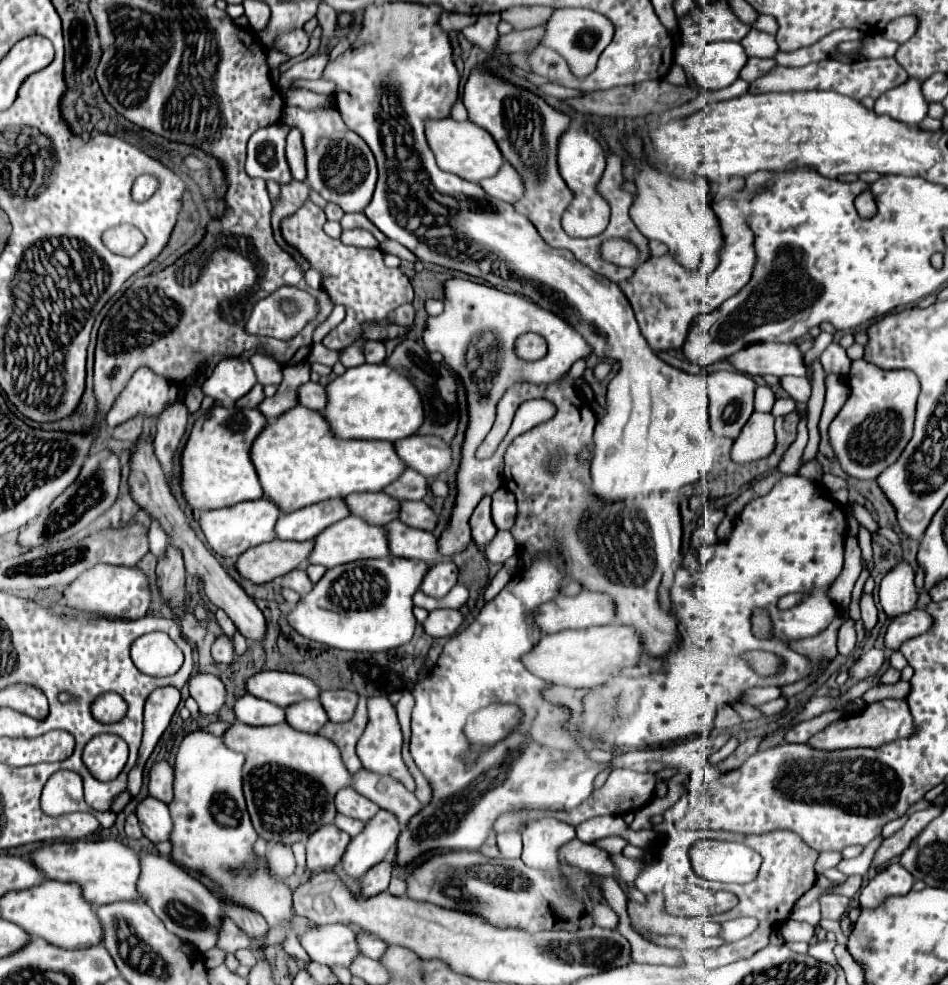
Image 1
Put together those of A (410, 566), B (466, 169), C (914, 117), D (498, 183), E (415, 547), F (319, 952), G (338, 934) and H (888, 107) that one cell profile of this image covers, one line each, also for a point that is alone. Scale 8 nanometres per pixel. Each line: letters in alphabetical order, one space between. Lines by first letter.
A
B
C H
D
E
F G

